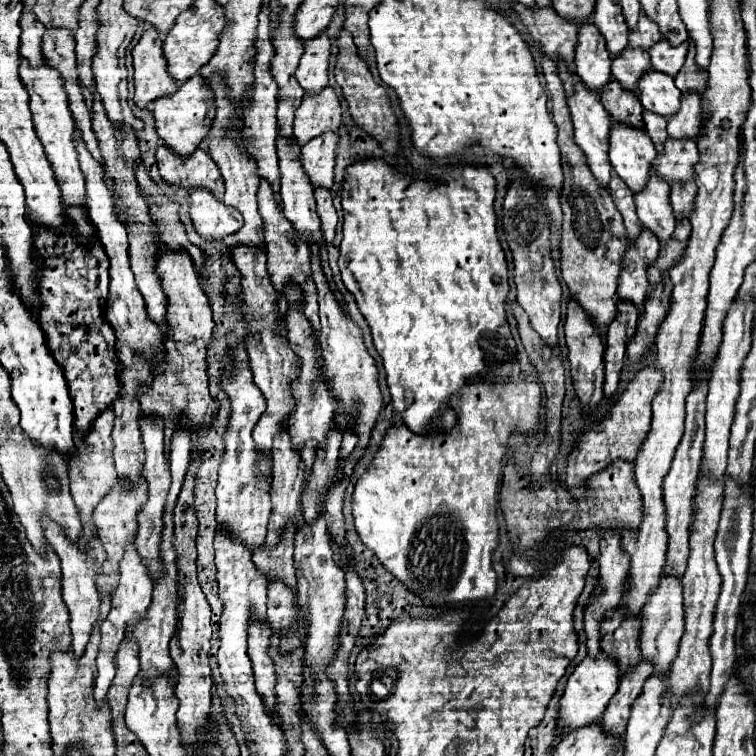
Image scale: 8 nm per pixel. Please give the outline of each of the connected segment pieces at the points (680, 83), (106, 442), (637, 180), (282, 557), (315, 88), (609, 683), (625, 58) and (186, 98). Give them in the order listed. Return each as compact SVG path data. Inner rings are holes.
M687 40L687 46L689 46L689 52L687 52L683 68L675 76L675 86L683 92L683 96L689 96L691 92L703 96L709 76L707 76L707 70L697 68L697 64L695 64L695 44L693 44L693 40Z
M113 408L105 410L93 424L89 436L85 440L75 438L77 442L77 454L71 458L69 464L69 478L71 478L71 496L77 504L83 528L87 538L85 540L93 540L97 538L97 528L93 524L93 508L109 494L109 490L113 488L113 484L117 484L117 472L115 472L115 464L113 464Z
M615 124L609 136L609 160L615 174L633 190L641 192L649 182L657 156L653 142L643 130Z
M289 524L279 546L275 550L267 550L267 546L257 550L253 554L253 564L267 580L281 580L283 584L289 584L289 588L293 588L295 592L297 580L295 580L295 560L293 560L293 538L295 538L295 528L293 524Z
M323 30L321 36L315 36L313 40L305 42L305 52L295 72L301 88L305 88L307 92L319 92L327 86L329 58L331 58L331 38L327 36L327 30Z
M603 652L597 658L585 658L577 664L575 672L571 674L565 692L559 700L559 710L557 710L557 728L555 732L559 736L565 736L569 732L575 732L577 728L585 728L595 724L597 720L601 720L609 700L613 698L613 694L619 688L619 670L615 666L613 660L609 660Z
M625 48L613 60L613 78L621 84L623 90L637 94L637 84L645 72L651 70L649 54L637 48Z
M193 76L185 84L179 86L179 92L175 96L161 98L153 102L153 116L159 138L179 156L189 156L201 140L207 136L213 118L215 118L215 104L213 104L213 92L205 84L203 76Z

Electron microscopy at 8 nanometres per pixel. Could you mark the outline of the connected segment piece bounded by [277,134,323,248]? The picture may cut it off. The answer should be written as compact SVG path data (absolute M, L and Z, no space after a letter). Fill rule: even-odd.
M277 136L277 156L279 156L279 170L281 170L281 206L283 214L289 216L289 222L297 228L299 236L309 244L317 242L319 248L323 246L323 236L321 236L321 222L315 212L315 198L313 198L313 184L305 170L301 168L301 144L295 144L293 140L285 140L285 136Z

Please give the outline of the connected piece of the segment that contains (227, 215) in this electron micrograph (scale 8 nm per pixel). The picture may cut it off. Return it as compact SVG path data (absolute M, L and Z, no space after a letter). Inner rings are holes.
M195 188L191 194L191 220L195 230L205 238L225 238L243 226L241 212L225 206L213 192Z

